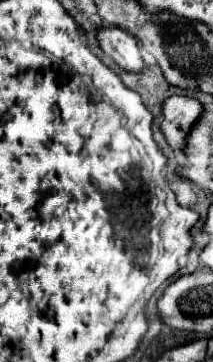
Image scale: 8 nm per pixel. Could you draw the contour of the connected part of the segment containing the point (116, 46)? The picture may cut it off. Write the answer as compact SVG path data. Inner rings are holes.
M101 28L97 34L101 48L127 72L143 72L145 62L137 38L121 28Z

